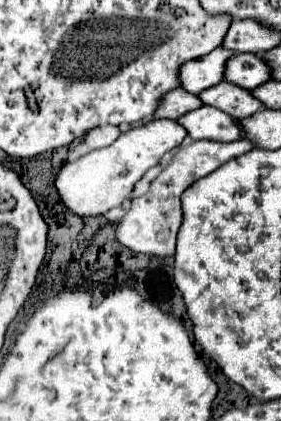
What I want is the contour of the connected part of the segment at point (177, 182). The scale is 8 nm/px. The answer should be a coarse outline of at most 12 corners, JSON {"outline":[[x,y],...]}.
{"outline":[[248,139],[194,141],[132,199],[116,237],[132,251],[172,257],[180,195]]}

